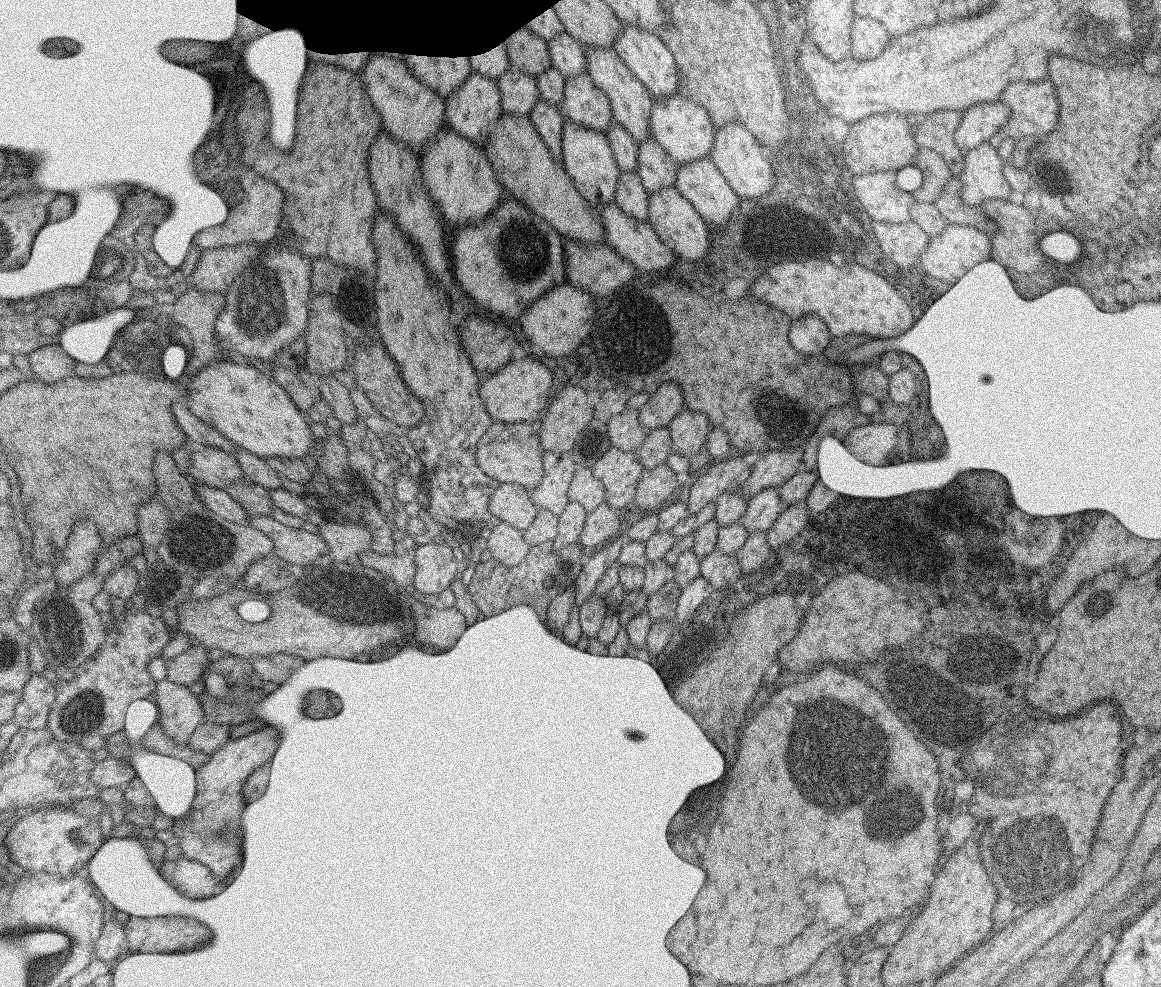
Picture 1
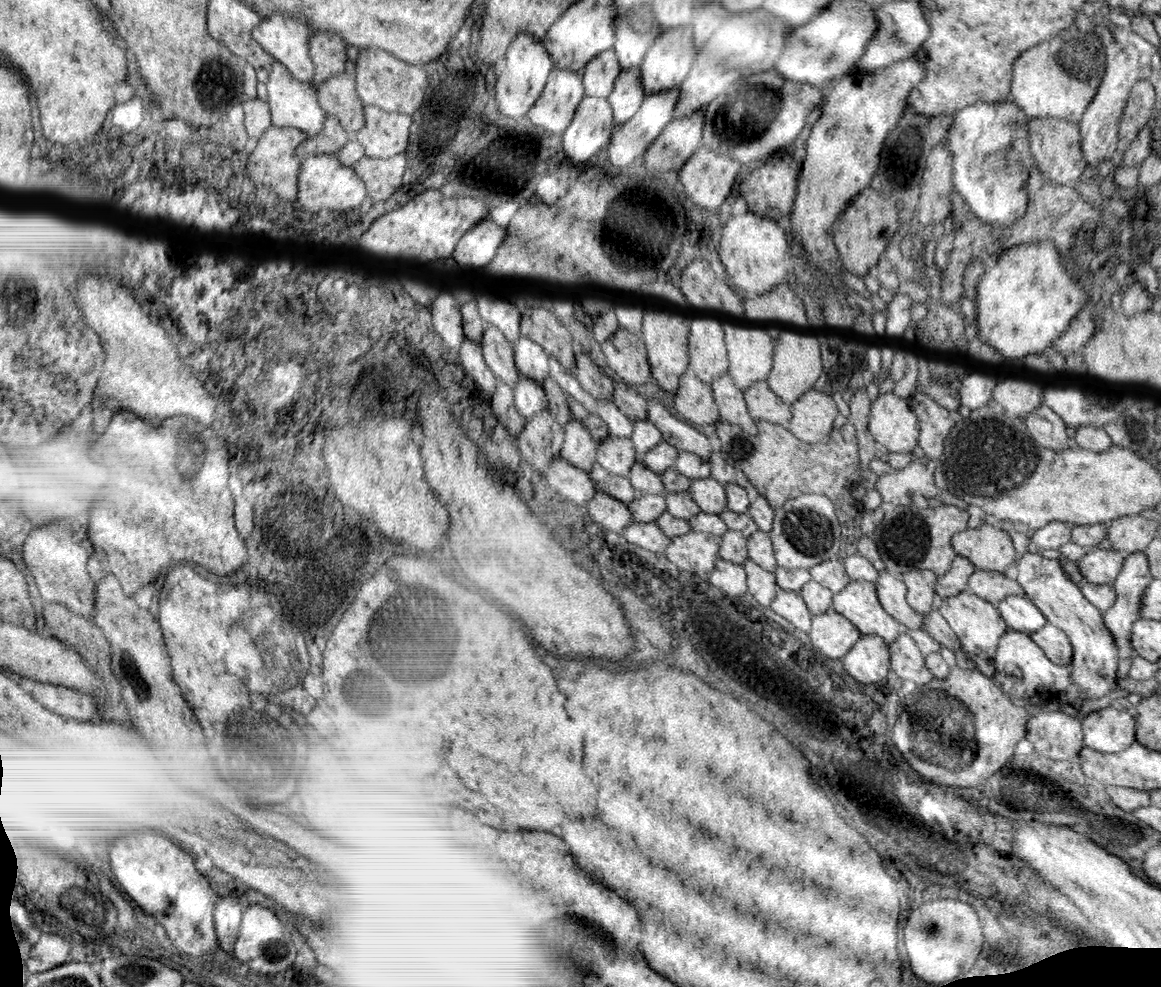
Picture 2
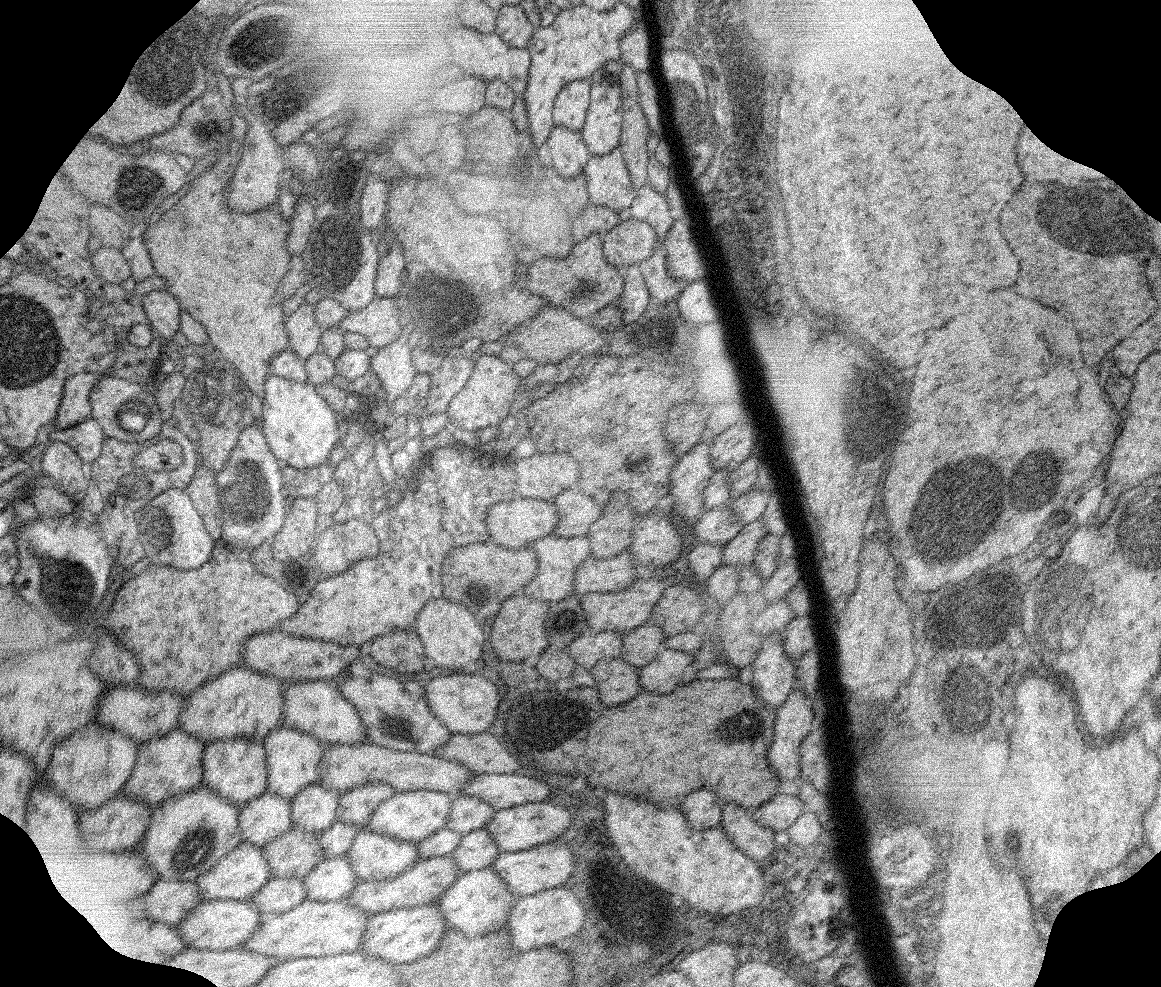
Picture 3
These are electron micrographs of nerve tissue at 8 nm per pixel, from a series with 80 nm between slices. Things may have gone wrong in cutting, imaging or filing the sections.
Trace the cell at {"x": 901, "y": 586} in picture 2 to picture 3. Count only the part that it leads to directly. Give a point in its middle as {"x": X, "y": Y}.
{"x": 648, "y": 203}

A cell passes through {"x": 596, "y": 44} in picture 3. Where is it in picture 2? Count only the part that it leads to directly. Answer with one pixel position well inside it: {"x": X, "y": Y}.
{"x": 1048, "y": 587}

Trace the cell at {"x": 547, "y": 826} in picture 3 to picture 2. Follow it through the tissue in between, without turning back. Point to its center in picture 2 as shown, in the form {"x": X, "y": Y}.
{"x": 591, "y": 128}

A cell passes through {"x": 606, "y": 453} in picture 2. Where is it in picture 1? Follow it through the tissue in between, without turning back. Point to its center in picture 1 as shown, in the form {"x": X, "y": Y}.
{"x": 656, "y": 574}

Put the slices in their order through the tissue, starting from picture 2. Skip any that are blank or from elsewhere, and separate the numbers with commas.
2, 1, 3

